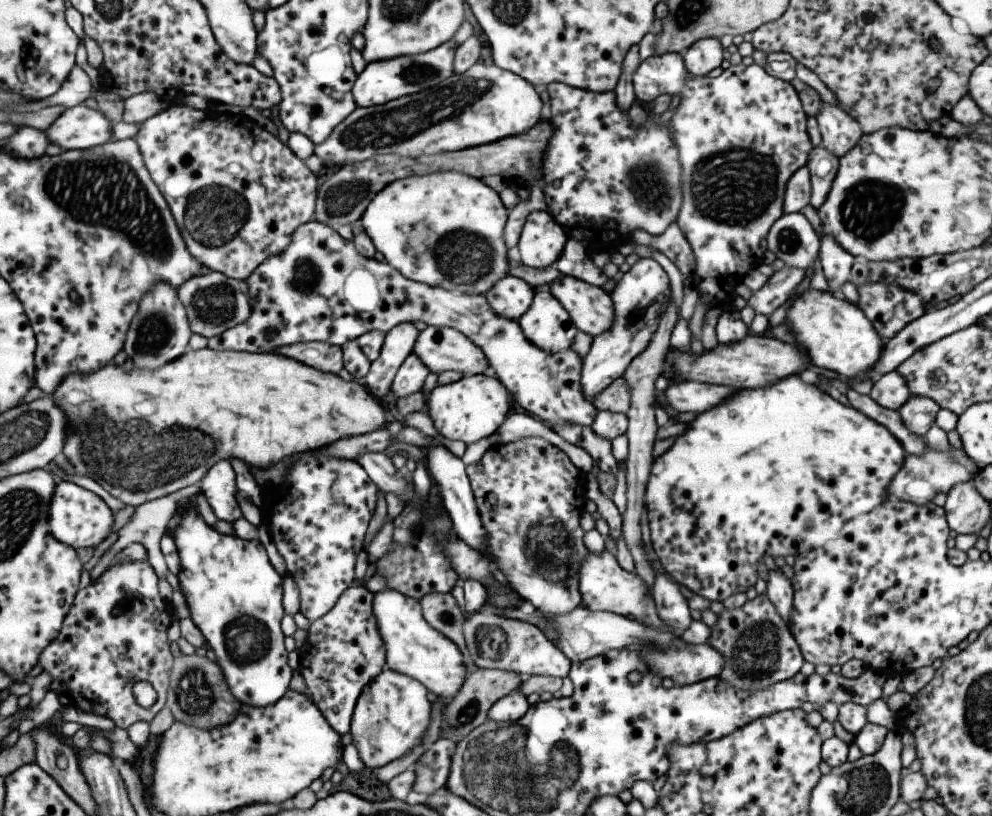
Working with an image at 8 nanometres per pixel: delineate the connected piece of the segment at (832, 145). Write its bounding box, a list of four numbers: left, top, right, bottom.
[815,104,864,158]

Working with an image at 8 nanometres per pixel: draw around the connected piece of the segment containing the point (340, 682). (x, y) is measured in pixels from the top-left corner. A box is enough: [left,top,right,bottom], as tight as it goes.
[298,585,386,736]

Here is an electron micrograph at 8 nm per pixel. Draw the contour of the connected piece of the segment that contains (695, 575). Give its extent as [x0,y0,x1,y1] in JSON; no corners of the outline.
[645,375,905,602]

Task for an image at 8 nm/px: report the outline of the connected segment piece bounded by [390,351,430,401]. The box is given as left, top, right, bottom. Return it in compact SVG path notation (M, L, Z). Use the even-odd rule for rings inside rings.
M412 351L398 369L391 384L391 390L394 393L390 395L394 395L398 401L399 398L422 391L424 380L429 373L430 370L427 369L422 359Z

